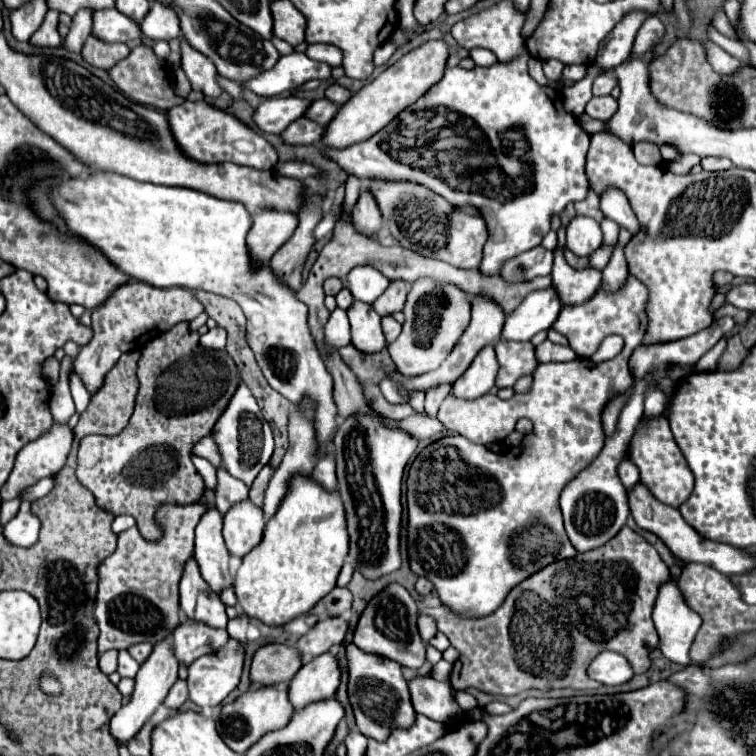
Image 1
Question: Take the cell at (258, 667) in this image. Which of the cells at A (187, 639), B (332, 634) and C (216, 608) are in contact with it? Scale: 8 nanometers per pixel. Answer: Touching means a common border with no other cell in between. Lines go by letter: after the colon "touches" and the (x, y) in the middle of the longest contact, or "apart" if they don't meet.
A: apart
B: touches (298, 652)
C: apart

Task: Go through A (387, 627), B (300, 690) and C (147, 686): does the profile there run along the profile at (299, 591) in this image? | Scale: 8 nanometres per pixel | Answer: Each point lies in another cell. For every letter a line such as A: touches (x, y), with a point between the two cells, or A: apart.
A: apart
B: apart
C: apart

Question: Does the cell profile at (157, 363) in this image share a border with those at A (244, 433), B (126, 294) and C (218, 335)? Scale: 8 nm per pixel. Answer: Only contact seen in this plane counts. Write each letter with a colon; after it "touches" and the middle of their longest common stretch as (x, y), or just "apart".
A: touches (226, 406)
B: touches (164, 331)
C: touches (208, 348)

